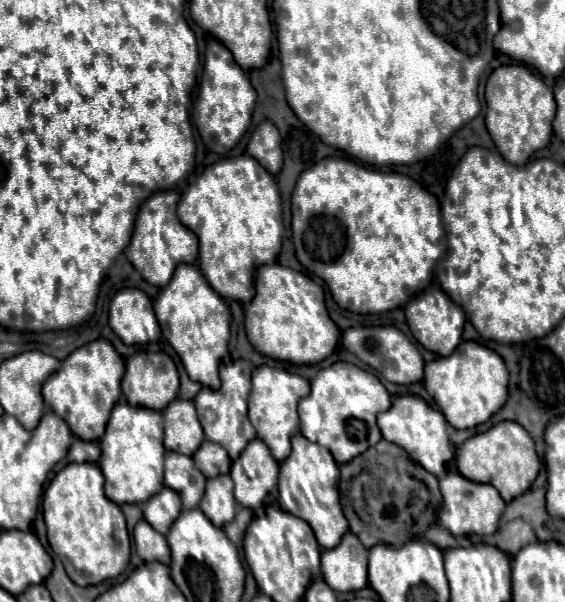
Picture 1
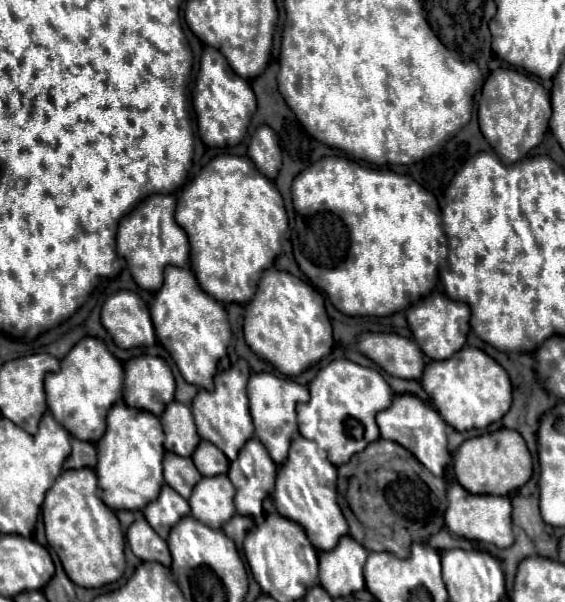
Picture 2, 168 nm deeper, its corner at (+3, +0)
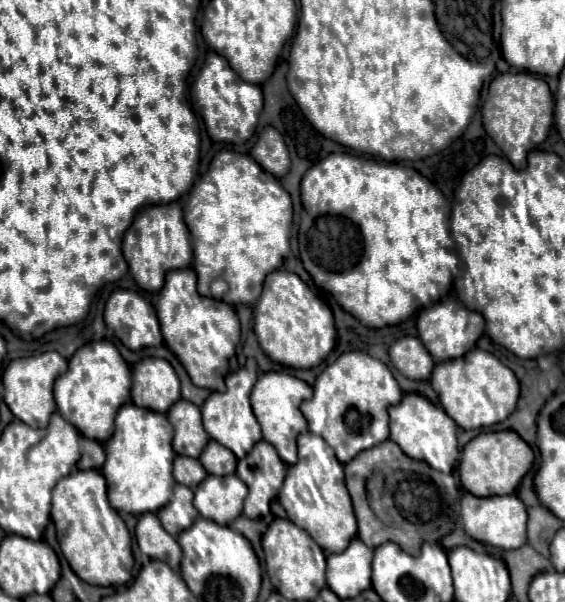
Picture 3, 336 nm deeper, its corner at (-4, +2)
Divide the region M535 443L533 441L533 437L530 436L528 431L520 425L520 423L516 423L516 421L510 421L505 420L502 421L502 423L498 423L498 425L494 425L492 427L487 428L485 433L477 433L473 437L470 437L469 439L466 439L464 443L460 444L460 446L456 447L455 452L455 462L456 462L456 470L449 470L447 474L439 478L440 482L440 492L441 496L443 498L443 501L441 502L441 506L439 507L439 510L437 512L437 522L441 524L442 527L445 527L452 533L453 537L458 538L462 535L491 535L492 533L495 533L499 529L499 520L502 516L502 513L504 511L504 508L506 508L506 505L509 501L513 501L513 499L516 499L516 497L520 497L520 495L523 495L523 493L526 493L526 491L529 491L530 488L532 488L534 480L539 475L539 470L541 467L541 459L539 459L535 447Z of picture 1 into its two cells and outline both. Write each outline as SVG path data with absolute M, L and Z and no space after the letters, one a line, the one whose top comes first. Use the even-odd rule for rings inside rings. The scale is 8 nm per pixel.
M505 420L498 425L487 428L485 433L477 433L456 447L456 470L461 476L475 483L493 485L506 504L520 497L532 488L539 475L541 459L539 459L528 431L516 423Z
M453 470L439 478L439 482L443 501L437 512L437 522L448 529L453 537L491 535L499 529L499 520L507 504L493 485L475 483Z

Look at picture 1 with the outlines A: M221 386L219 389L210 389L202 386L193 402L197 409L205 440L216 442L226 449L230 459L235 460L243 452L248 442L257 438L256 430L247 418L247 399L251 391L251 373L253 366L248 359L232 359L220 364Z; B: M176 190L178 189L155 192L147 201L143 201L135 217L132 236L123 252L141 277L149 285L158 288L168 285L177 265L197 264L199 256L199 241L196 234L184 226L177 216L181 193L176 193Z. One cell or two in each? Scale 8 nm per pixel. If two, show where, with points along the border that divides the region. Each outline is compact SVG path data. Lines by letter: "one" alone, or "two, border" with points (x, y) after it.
A: one
B: one

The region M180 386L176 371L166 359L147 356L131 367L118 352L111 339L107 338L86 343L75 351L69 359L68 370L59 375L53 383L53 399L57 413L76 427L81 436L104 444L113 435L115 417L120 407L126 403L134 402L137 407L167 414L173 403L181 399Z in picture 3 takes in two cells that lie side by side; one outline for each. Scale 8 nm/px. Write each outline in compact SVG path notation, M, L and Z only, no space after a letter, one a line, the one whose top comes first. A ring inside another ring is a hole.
M110 338L82 345L69 359L68 370L53 383L57 413L84 438L104 444L113 435L117 411L131 402L131 368Z
M152 356L143 357L139 363L132 366L131 374L133 375L131 402L134 402L137 407L148 408L152 411L167 414L173 403L181 399L179 377L166 359Z

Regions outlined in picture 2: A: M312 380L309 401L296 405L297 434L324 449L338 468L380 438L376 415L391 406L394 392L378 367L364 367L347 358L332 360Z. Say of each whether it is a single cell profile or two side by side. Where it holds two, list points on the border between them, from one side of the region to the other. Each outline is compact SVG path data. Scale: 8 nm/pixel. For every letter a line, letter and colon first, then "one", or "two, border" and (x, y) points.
A: one

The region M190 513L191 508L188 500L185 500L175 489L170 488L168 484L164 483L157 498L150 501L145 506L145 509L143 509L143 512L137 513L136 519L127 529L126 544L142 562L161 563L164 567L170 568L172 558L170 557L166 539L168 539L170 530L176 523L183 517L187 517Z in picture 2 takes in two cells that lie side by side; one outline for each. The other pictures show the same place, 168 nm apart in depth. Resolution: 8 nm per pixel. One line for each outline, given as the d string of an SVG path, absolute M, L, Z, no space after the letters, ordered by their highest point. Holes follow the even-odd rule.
M166 483L163 484L157 498L150 501L141 512L145 520L149 522L150 528L157 532L157 536L165 540L168 539L170 530L176 523L190 513L188 500L181 497Z
M137 513L136 519L126 531L126 544L142 562L161 563L167 568L172 565L166 540L157 536L157 532L150 528L141 513Z

